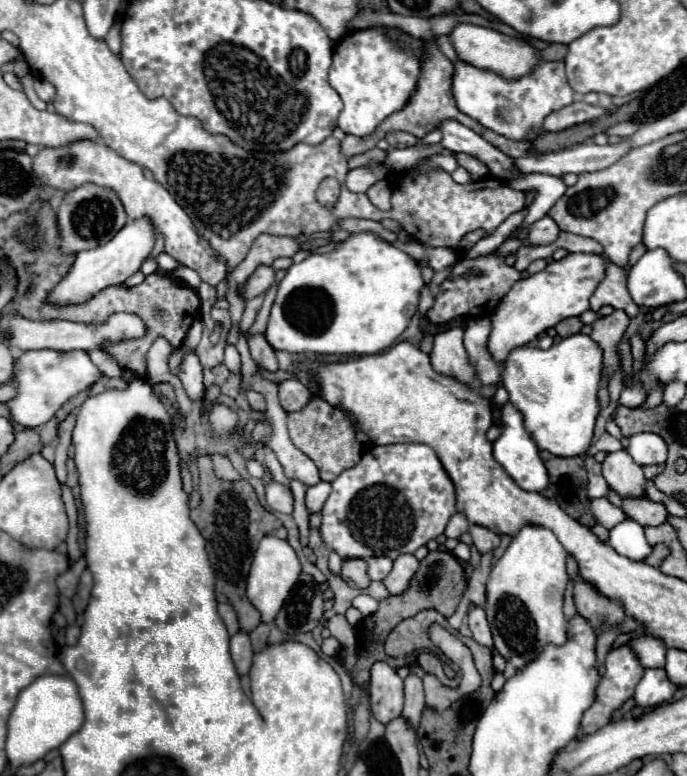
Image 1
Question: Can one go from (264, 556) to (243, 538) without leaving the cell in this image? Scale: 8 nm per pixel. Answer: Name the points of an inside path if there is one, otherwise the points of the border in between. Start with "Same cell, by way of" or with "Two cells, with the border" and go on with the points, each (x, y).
Two cells, with the border (262, 622), (259, 610), (247, 597), (247, 577), (255, 551), (262, 538), (275, 533)

